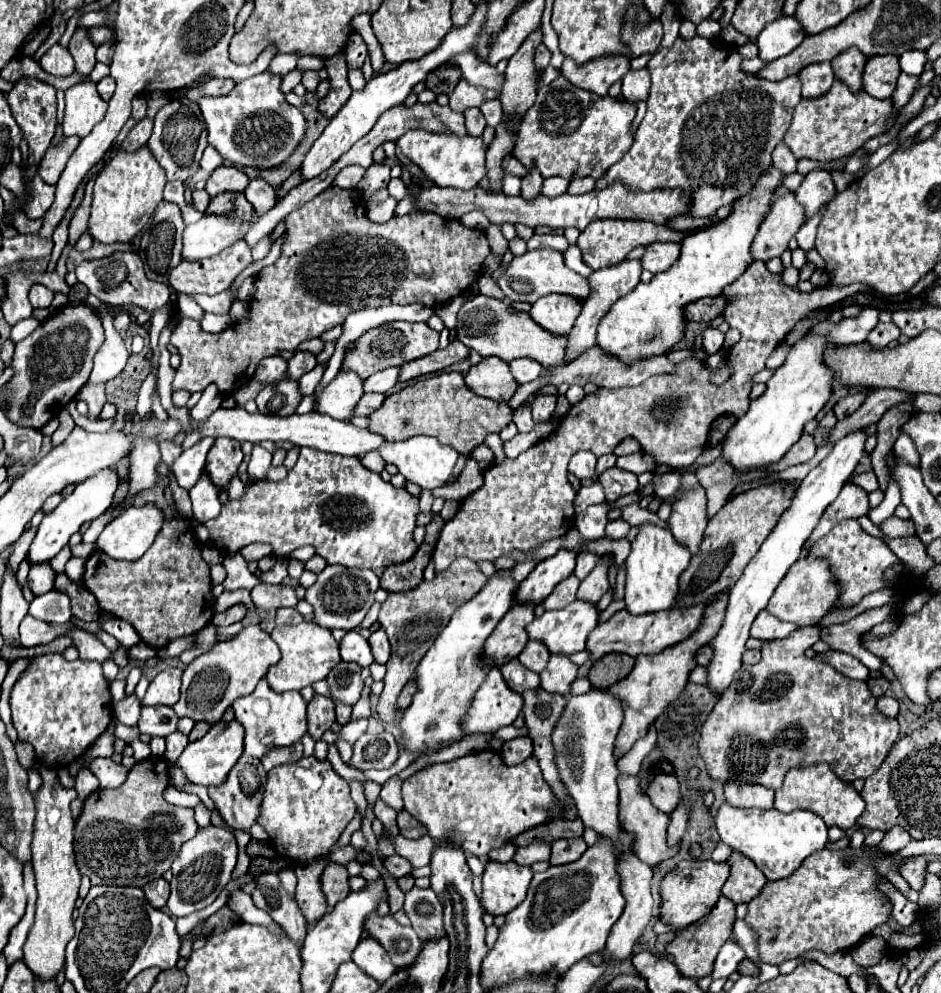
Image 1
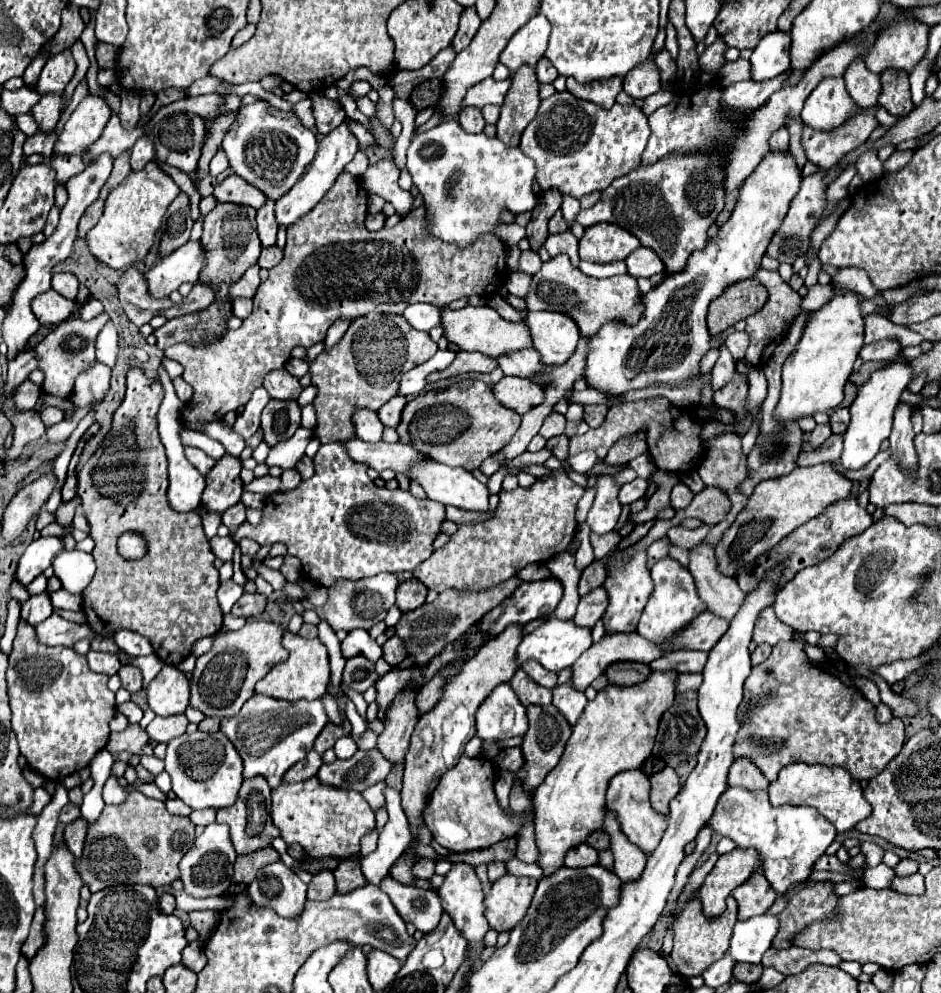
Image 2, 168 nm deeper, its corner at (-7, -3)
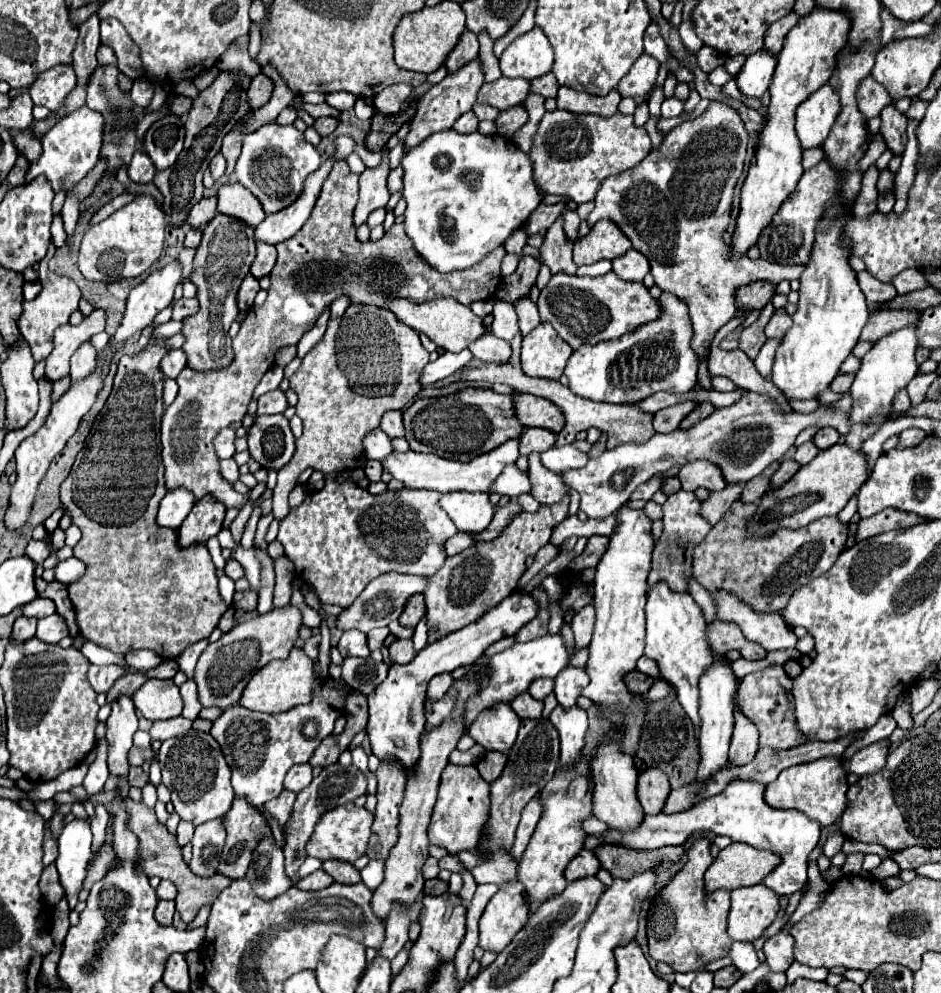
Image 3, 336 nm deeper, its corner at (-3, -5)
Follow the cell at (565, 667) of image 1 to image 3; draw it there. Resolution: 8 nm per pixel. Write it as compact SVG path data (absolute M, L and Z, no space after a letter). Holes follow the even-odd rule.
M578 705L564 709L564 707L554 707L550 713L550 721L560 733L560 765L568 765L578 759L582 747L584 747L584 735L588 729L588 717L586 711L580 709Z

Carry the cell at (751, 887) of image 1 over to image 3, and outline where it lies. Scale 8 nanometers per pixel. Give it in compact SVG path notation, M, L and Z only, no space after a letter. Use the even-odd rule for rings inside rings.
M766 885L738 887L730 893L732 907L728 915L728 935L740 941L756 941L776 919L780 909L778 895Z

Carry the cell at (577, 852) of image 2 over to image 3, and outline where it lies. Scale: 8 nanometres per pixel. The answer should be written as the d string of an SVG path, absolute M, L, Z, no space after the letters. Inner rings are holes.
M582 849L566 867L564 875L566 875L566 881L574 881L574 879L580 879L580 877L588 877L588 875L596 875L600 869L600 861L596 859L596 855L588 849Z

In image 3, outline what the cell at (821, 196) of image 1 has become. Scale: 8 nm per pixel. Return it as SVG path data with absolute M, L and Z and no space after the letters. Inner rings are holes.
M804 149L802 151L802 167L804 169L812 169L816 163L820 163L820 159L824 157L822 149Z

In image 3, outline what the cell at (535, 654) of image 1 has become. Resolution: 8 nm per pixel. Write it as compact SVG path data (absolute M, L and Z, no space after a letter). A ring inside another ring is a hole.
M544 677L534 679L532 685L528 687L528 691L530 691L530 695L532 695L534 699L544 699L552 689L554 689L554 681L552 681L552 679L544 679Z

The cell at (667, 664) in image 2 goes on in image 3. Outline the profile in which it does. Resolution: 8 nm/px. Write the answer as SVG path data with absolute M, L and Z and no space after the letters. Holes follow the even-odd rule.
M642 657L642 659L638 661L638 667L636 667L636 669L642 671L642 673L646 673L646 675L650 675L652 679L658 679L658 677L660 677L660 669L658 669L656 661L652 661L652 659L648 659L648 657Z

